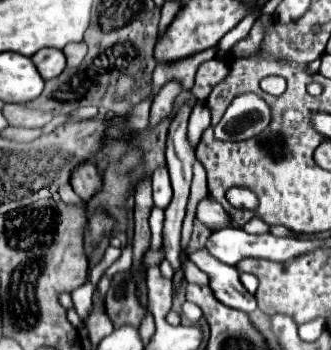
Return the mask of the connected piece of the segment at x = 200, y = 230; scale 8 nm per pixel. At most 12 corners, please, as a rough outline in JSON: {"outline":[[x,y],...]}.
{"outline":[[195,218],[188,247],[205,247],[211,231]]}

